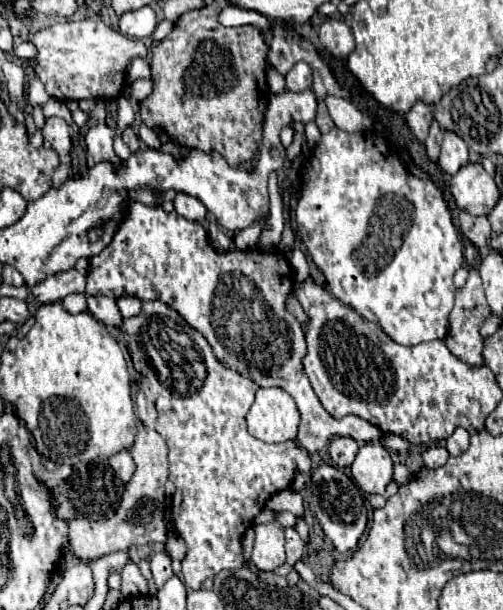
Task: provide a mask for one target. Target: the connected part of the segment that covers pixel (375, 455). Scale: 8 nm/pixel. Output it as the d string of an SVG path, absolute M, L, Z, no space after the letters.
M367 443L351 463L351 475L365 493L383 493L393 479L393 461L381 443Z

